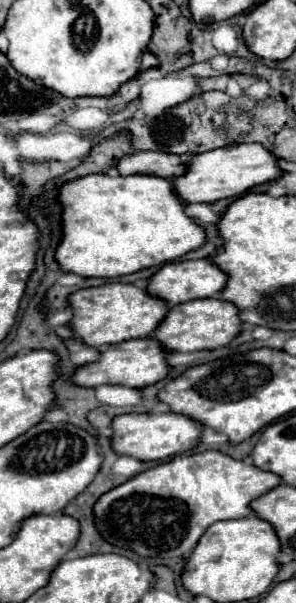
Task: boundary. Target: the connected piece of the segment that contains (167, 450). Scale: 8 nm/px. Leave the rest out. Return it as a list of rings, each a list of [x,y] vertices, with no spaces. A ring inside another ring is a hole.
[[[127,413],[127,415],[113,417],[111,429],[113,429],[113,451],[117,455],[127,455],[139,461],[165,461],[169,457],[175,457],[177,453],[193,449],[197,445],[203,427],[197,421],[175,413],[156,415]]]

